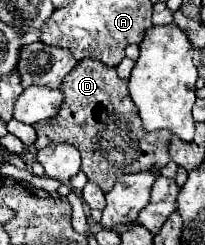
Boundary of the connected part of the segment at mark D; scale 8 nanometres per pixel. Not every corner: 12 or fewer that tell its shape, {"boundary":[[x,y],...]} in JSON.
{"boundary":[[79,61],[35,149],[75,145],[109,191],[165,167],[169,131],[147,133],[113,67]]}

